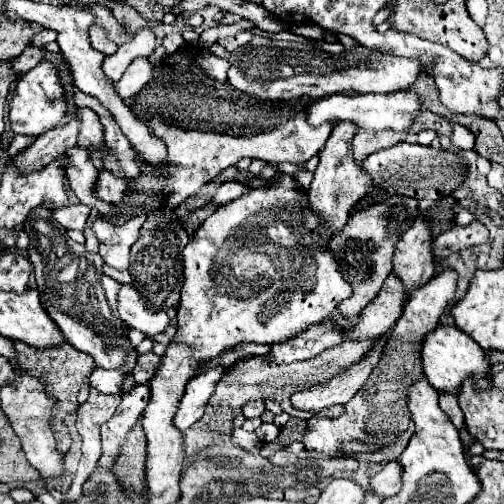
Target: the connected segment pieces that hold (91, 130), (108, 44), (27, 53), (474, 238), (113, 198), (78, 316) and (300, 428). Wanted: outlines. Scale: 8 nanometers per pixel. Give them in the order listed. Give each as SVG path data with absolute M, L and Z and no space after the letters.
M77 108L75 118L81 124L79 134L77 134L77 144L81 144L87 150L91 150L93 146L101 148L105 130L103 130L103 124L99 122L99 116L91 108Z
M91 24L87 32L89 32L89 42L91 42L91 46L93 46L97 52L101 52L101 54L113 54L113 52L117 50L117 44L109 40L107 30L105 30L103 26Z
M28 46L25 51L14 59L12 68L15 73L26 73L35 67L45 56L46 49L44 47Z
M473 220L469 226L453 226L447 232L443 232L441 236L437 236L433 240L433 256L435 258L447 258L453 252L471 248L471 246L481 246L485 244L489 238L489 230Z
M99 168L99 176L97 176L97 182L95 182L95 194L97 198L105 200L105 202L121 202L129 190L127 190L127 182L121 180L121 178L115 178L111 172Z
M45 204L29 212L23 230L31 238L27 252L45 312L59 326L67 342L89 354L95 366L107 370L121 368L129 348L133 348L127 338L129 328L117 316L117 288L121 288L121 282L103 276L103 258L99 254L91 254L83 244L65 238L65 228L53 220L53 210Z
M291 417L289 421L280 428L279 440L277 440L277 446L283 448L291 442L302 441L307 428L307 421L295 417Z

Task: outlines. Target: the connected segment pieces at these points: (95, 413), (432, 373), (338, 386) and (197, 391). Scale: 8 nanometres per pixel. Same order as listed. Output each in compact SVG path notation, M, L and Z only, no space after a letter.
M90 388L89 398L77 410L77 430L83 438L83 458L79 460L73 484L69 492L65 492L63 502L75 502L81 496L81 486L91 476L101 456L101 434L99 428L105 424L117 410L121 402L119 394L101 394Z
M437 326L429 336L425 336L423 344L423 372L429 384L437 392L447 392L447 394L457 394L461 390L461 384L465 378L473 378L475 390L483 392L491 388L491 364L485 352L473 344L471 336L465 336L459 328L453 326Z
M383 334L371 352L367 352L357 364L345 368L341 374L329 378L325 384L315 384L301 392L295 392L291 396L291 406L297 410L307 410L311 414L317 414L335 404L349 402L349 398L359 392L359 388L367 382L373 368L377 366L387 338L389 334Z
M223 366L209 368L201 376L197 374L187 384L185 396L183 396L183 400L179 404L179 410L177 410L177 416L175 416L175 426L181 432L185 432L187 428L191 428L203 416L203 410L205 410L211 394L215 392L215 386L219 384L221 376L225 374L225 370L227 368L223 368Z

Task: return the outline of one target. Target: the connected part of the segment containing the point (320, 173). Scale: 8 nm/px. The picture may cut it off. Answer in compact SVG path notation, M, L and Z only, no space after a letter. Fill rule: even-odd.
M337 124L333 128L327 144L319 152L319 166L313 172L313 182L309 186L311 208L317 210L317 216L321 216L321 220L325 222L325 232L323 232L325 244L331 238L327 234L335 234L337 230L341 230L345 226L345 222L349 218L349 210L355 206L355 202L361 200L373 188L373 182L369 180L369 176L365 176L359 170L359 166L355 164L353 154L351 154L351 138L355 136L355 132L357 132L355 124Z

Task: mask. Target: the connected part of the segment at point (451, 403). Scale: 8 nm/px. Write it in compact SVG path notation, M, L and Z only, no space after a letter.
M439 396L439 404L441 404L441 408L445 410L445 414L449 416L449 420L451 420L457 428L461 428L461 426L465 424L465 420L463 420L463 412L461 412L461 408L459 408L457 398Z

